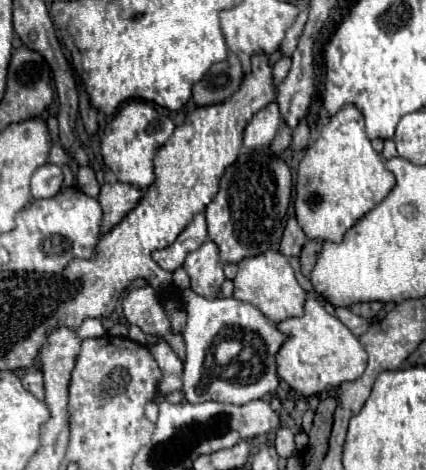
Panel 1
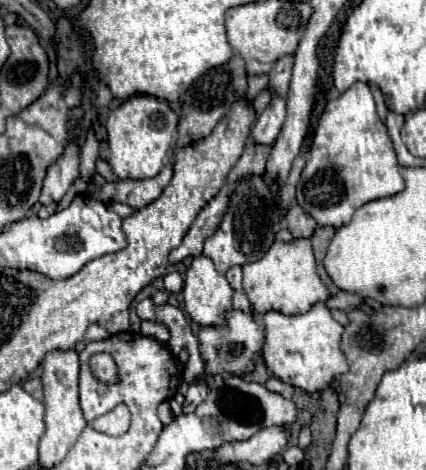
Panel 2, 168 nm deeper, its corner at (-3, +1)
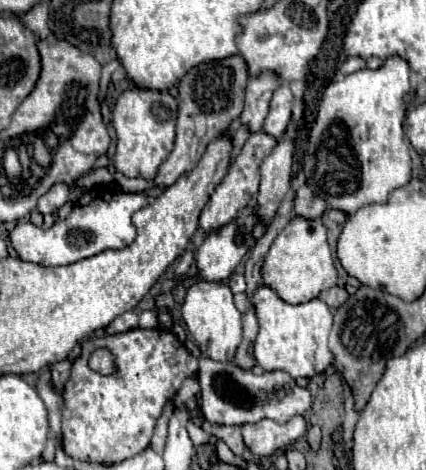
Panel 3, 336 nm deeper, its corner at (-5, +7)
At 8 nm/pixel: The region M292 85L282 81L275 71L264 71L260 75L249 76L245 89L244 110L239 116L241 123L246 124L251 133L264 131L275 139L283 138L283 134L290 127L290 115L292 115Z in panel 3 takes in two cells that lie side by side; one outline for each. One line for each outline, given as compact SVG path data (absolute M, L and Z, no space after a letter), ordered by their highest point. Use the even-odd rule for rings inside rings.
M264 71L260 75L249 76L245 89L244 110L239 116L251 133L261 131L269 110L269 103L278 87L286 82L275 71Z
M285 83L276 89L272 100L270 100L268 114L261 129L277 140L283 138L284 132L291 125L288 121L292 115L294 97L292 97L290 88L293 88L292 85Z

